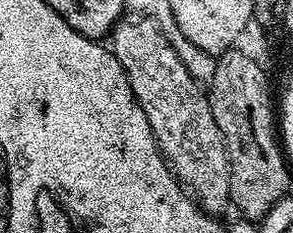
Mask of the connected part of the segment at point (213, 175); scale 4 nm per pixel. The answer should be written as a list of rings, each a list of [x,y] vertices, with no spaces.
[[[145,16],[128,18],[119,21],[108,38],[116,60],[124,68],[136,100],[140,108],[144,108],[144,116],[148,116],[148,124],[152,128],[154,139],[157,140],[158,147],[162,149],[166,162],[179,182],[193,195],[207,214],[222,216],[222,213],[226,209],[230,210],[232,206],[229,196],[229,158],[216,118],[212,116],[207,91],[203,83],[197,82],[188,72],[188,68],[184,68],[184,60],[176,56],[176,48],[172,48],[172,44],[163,36],[161,28],[154,19]]]

